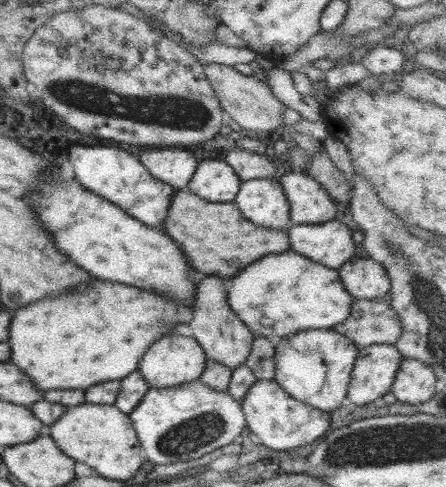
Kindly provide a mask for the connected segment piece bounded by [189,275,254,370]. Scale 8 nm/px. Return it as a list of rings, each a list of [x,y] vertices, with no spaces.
[[[207,275],[196,286],[196,300],[194,300],[193,318],[189,322],[192,336],[204,350],[207,360],[214,360],[233,370],[245,364],[250,354],[254,336],[248,327],[240,321],[238,315],[230,309],[227,301],[227,292],[220,276]]]

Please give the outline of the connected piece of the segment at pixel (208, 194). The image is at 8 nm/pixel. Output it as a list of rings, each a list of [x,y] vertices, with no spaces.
[[[204,160],[198,163],[186,190],[208,202],[232,203],[241,181],[225,160]]]

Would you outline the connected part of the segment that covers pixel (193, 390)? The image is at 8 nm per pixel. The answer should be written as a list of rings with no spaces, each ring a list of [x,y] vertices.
[[[200,379],[172,388],[150,388],[129,417],[138,435],[143,455],[146,456],[144,459],[154,464],[172,465],[196,460],[216,448],[238,441],[247,427],[241,403],[234,400],[228,392],[210,390]]]

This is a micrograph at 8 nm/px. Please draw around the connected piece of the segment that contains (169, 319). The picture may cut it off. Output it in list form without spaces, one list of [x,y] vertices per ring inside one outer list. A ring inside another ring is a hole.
[[[95,278],[96,282],[86,290],[86,292],[78,292],[78,294],[68,294],[68,296],[56,296],[56,298],[46,297],[46,300],[42,298],[40,302],[32,302],[26,306],[26,308],[20,308],[16,310],[16,315],[11,318],[10,334],[7,340],[10,350],[12,350],[12,356],[10,362],[16,364],[20,368],[22,374],[26,374],[30,378],[30,382],[34,384],[34,388],[38,388],[42,393],[46,390],[66,390],[66,388],[80,388],[80,390],[86,390],[91,385],[98,384],[100,382],[106,382],[110,380],[119,381],[134,372],[138,368],[138,363],[142,360],[142,355],[150,348],[150,345],[161,339],[164,335],[173,332],[174,325],[179,323],[178,318],[178,304],[172,302],[172,300],[166,300],[154,292],[148,292],[148,290],[140,290],[140,288],[134,288],[134,286],[126,286],[126,284],[120,284],[116,282],[110,282],[106,280]]]

